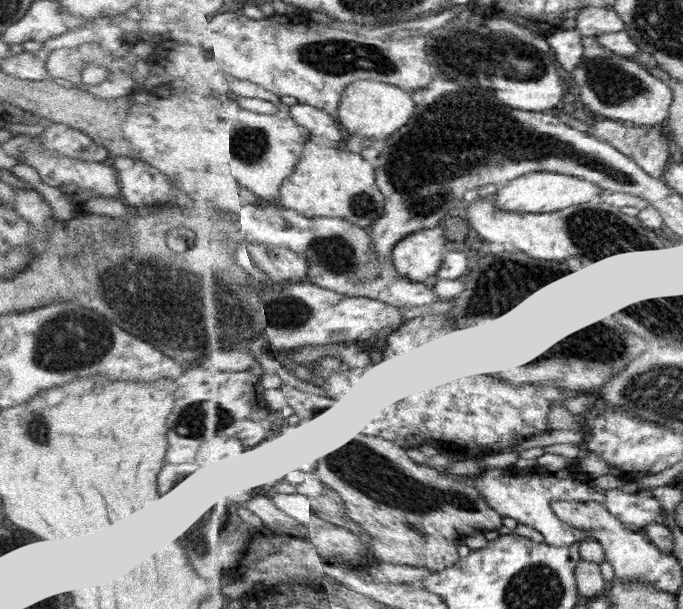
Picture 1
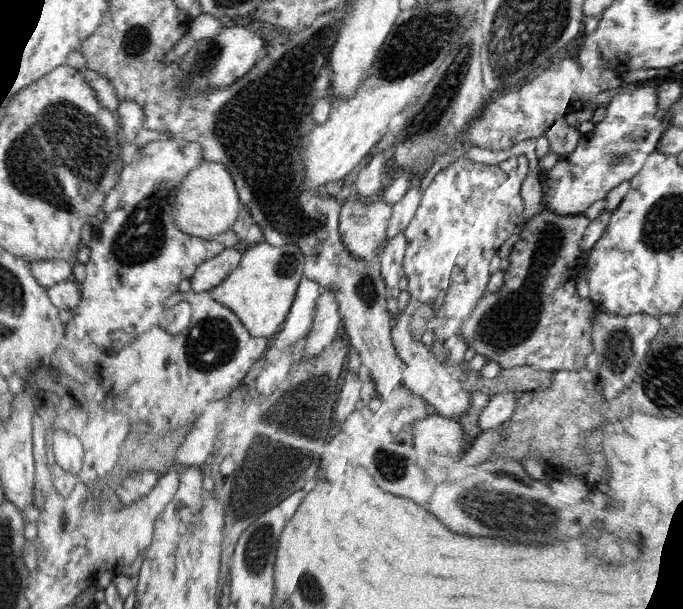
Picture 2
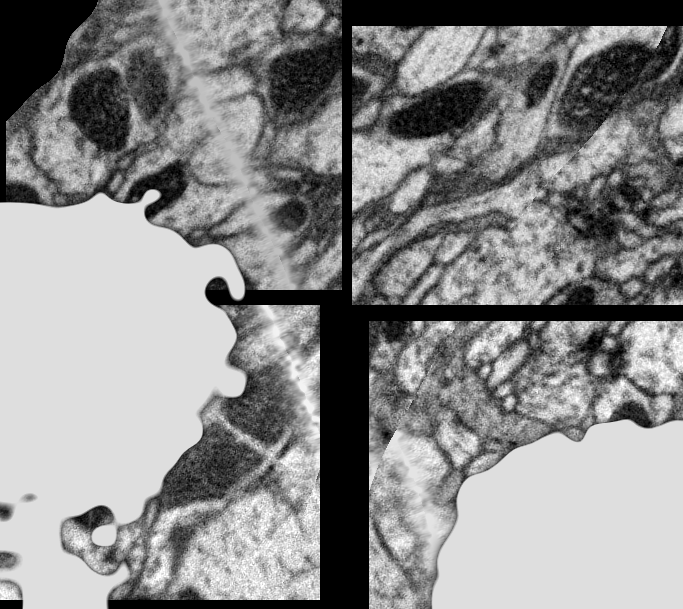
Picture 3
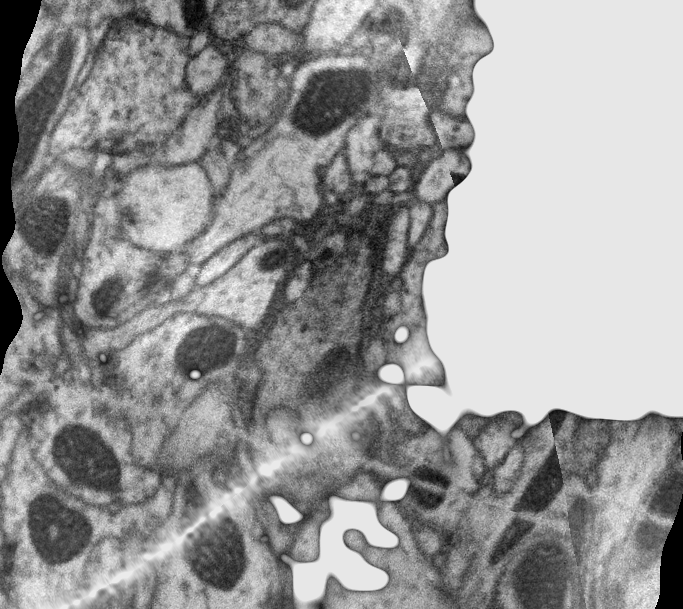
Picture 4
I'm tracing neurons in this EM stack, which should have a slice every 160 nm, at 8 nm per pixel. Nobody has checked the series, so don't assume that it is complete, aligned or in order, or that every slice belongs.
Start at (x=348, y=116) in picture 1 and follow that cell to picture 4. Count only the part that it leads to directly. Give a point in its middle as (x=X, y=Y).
(x=165, y=207)

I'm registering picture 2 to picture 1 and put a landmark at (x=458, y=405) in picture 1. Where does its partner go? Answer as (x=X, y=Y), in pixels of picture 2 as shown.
(x=455, y=228)

